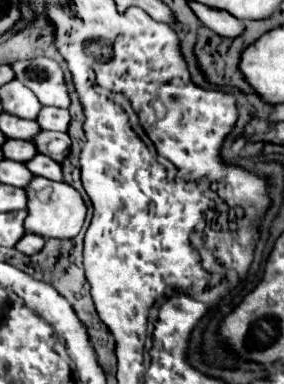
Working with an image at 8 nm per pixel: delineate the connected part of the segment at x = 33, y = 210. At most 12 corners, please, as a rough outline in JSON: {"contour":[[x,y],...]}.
{"contour":[[36,176],[26,232],[74,238],[88,208],[74,186]]}

